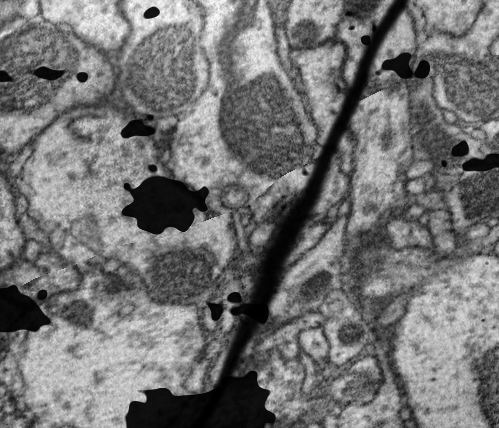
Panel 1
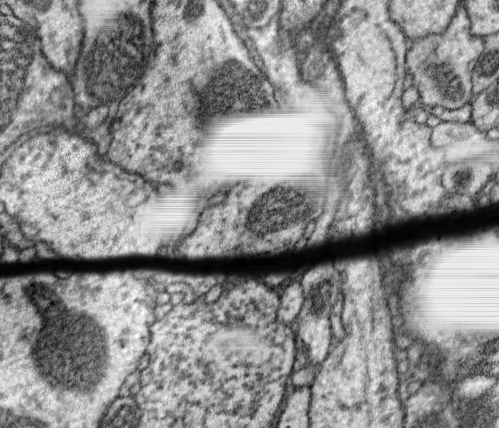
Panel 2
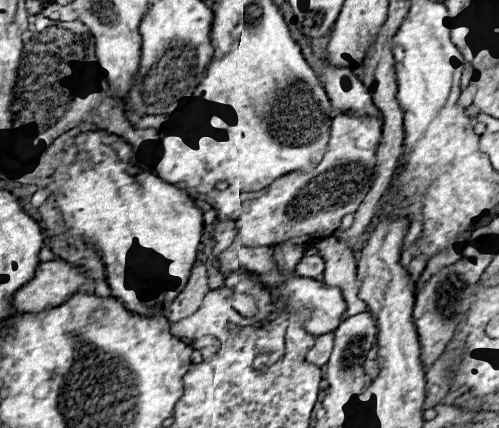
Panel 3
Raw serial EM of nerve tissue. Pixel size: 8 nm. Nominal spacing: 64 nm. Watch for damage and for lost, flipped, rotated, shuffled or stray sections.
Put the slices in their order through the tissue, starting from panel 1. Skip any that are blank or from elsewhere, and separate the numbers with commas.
1, 2, 3

